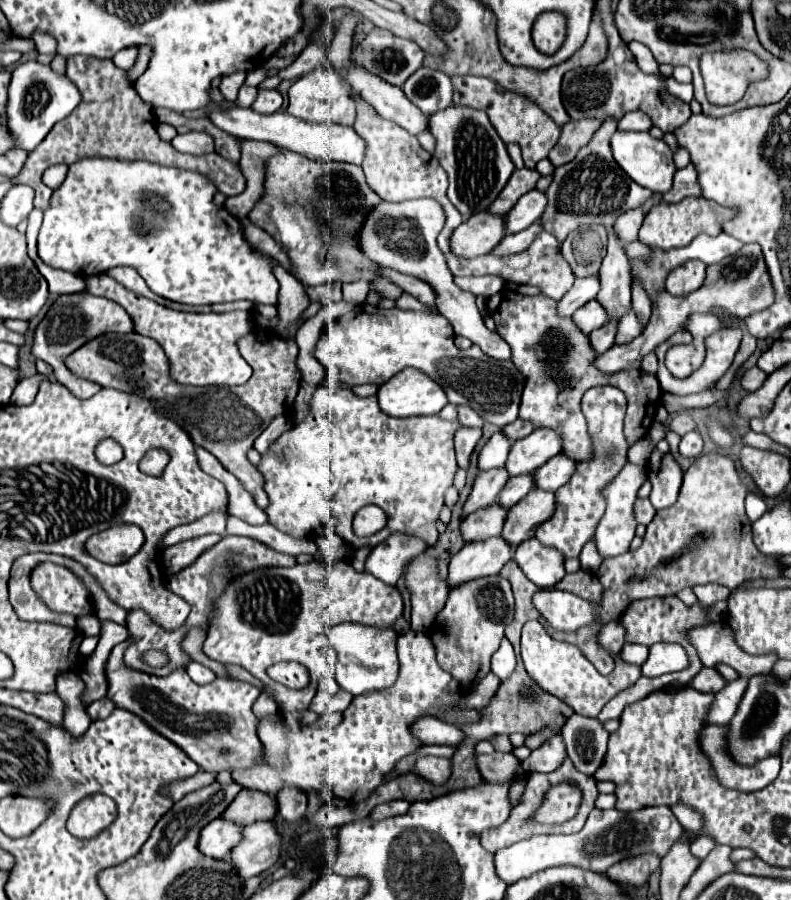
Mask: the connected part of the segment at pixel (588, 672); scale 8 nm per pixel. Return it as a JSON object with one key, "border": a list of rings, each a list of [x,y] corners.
{"border":[[[528,621],[522,629],[522,661],[526,665],[526,671],[530,677],[548,693],[556,695],[558,699],[564,699],[574,711],[578,703],[594,703],[594,691],[604,691],[604,677],[596,671],[596,667],[582,655],[582,651],[566,641],[556,641],[548,635],[546,627],[540,621]]]}

